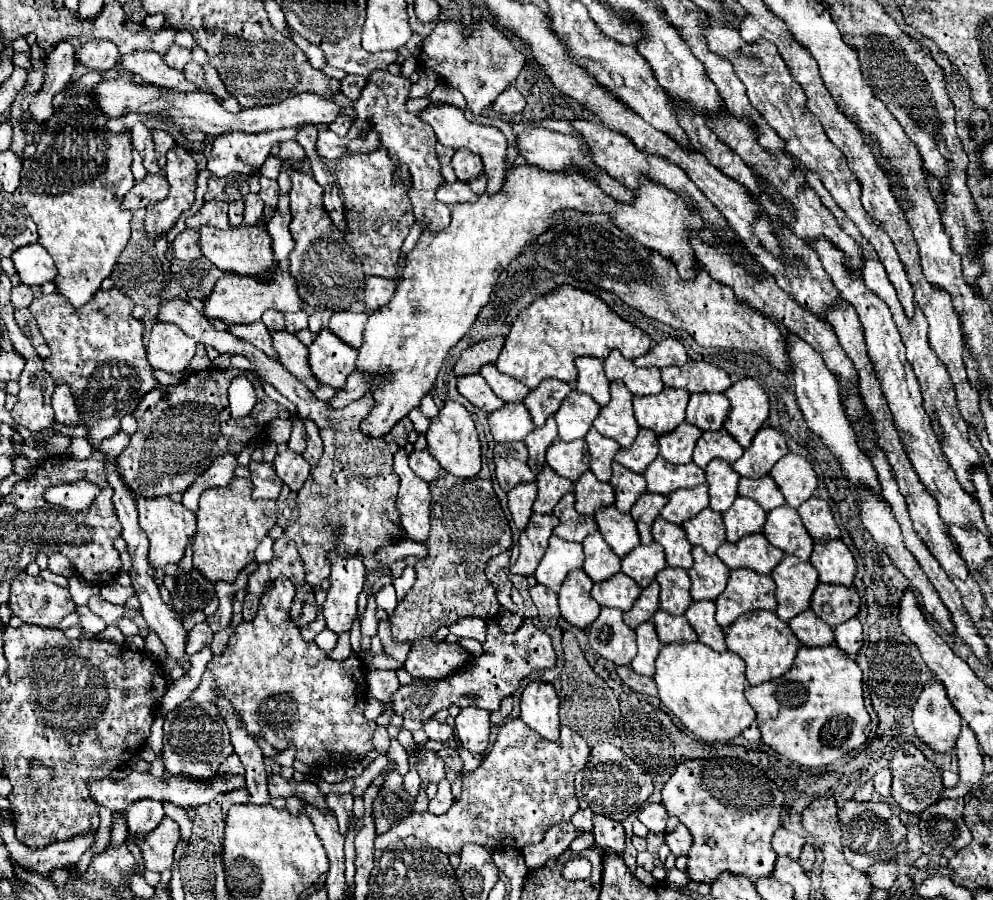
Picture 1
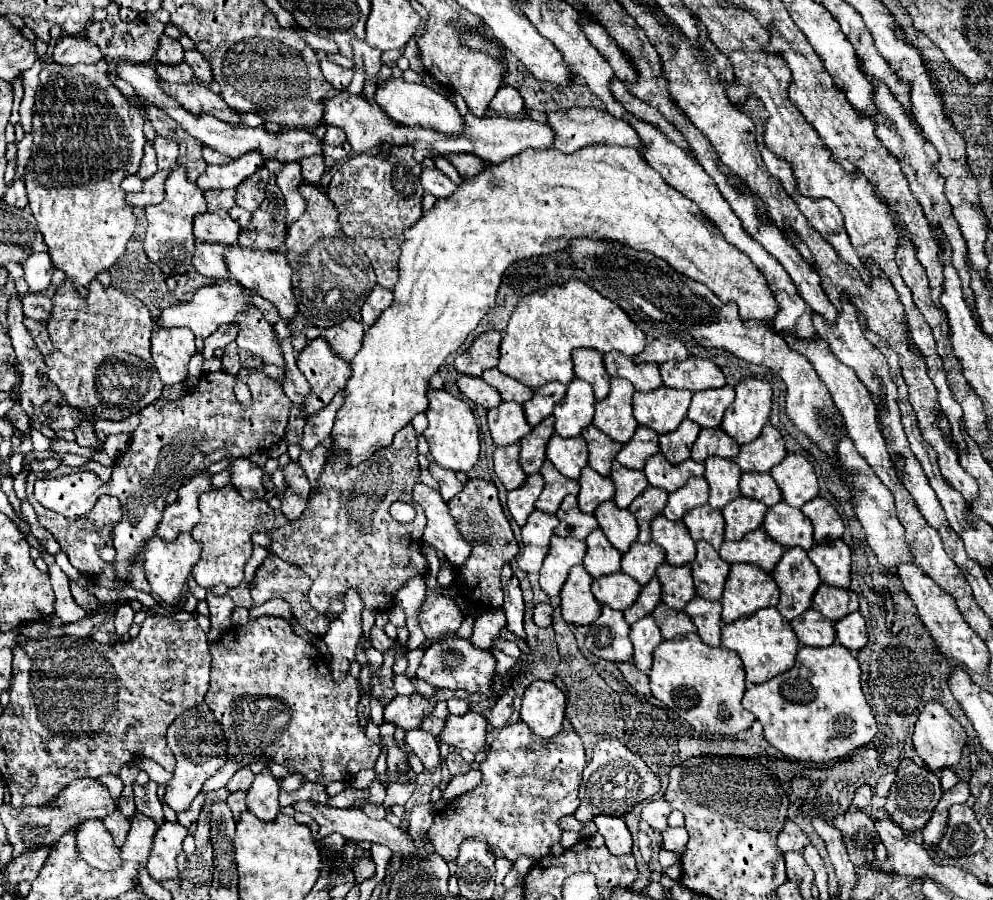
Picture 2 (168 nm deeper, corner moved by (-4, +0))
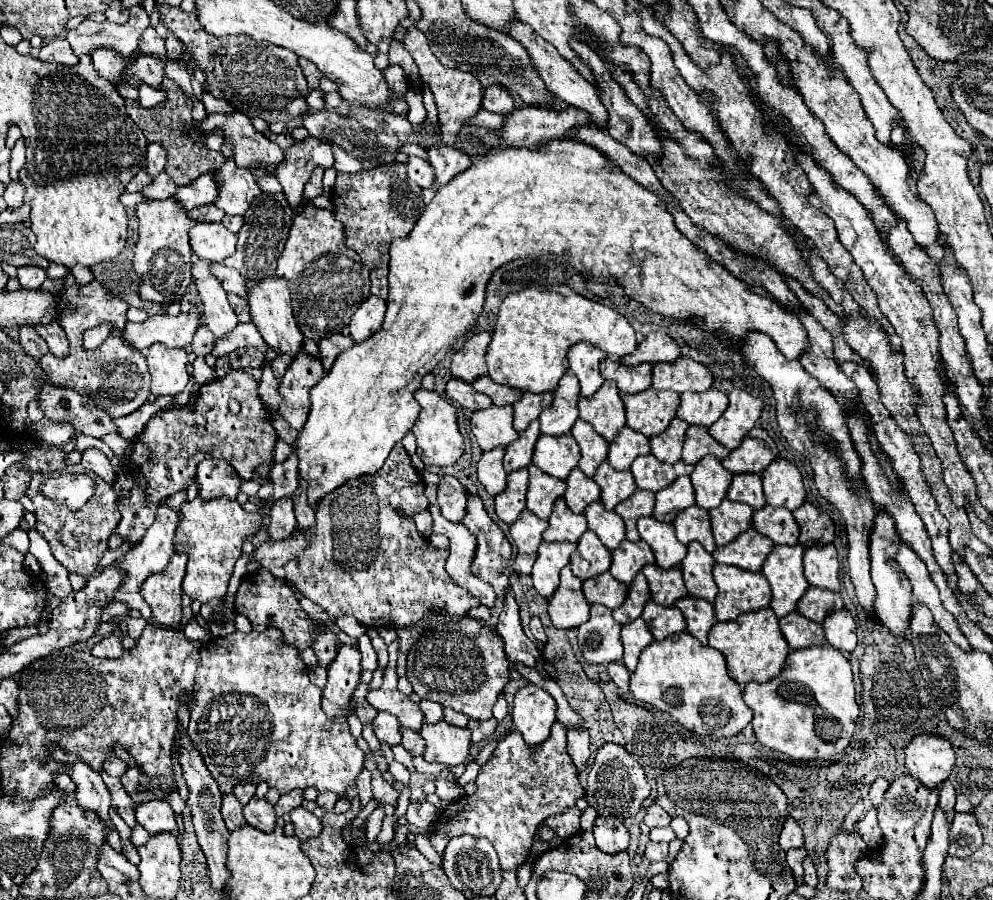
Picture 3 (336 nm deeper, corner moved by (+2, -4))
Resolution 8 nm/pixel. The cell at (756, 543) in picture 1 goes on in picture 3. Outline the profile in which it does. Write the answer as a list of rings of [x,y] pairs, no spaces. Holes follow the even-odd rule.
[[[748,528],[728,546],[716,548],[712,556],[716,562],[738,566],[750,572],[760,572],[762,562],[766,560],[772,548],[774,548],[774,542],[770,538],[758,534],[754,528]]]

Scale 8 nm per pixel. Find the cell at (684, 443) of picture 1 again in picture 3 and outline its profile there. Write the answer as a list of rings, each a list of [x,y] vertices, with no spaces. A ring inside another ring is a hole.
[[[674,418],[662,434],[650,440],[652,454],[662,462],[670,462],[670,464],[678,462],[682,456],[682,444],[684,444],[686,430],[688,430],[688,424],[680,418]]]

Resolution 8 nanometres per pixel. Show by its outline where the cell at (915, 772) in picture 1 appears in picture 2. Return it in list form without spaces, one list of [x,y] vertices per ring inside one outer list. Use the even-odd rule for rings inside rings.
[[[902,760],[900,772],[896,772],[896,774],[898,774],[898,780],[892,784],[892,788],[888,792],[888,800],[884,804],[884,810],[904,830],[920,830],[928,822],[928,816],[932,816],[932,810],[936,808],[936,804],[942,796],[940,778],[932,770],[928,770],[926,766],[918,766],[912,760]]]

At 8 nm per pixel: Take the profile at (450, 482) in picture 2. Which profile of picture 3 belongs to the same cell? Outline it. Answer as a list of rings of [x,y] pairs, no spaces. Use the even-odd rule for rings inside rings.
[[[444,476],[438,486],[438,506],[450,522],[462,522],[466,516],[468,494],[454,476]]]

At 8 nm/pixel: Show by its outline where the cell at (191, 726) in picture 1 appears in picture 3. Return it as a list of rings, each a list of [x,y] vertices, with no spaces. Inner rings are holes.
[[[152,800],[150,804],[140,804],[136,808],[136,822],[144,826],[150,834],[178,832],[176,816],[170,804],[164,800]]]

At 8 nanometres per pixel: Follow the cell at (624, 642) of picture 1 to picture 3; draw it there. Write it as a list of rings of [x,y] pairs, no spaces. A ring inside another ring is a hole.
[[[600,604],[590,606],[590,620],[578,626],[578,644],[584,658],[592,664],[610,664],[622,660],[620,624],[612,618],[612,610]]]

